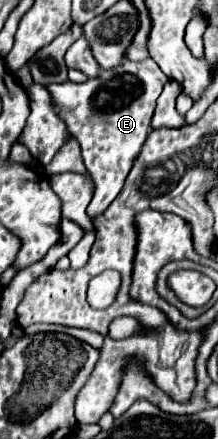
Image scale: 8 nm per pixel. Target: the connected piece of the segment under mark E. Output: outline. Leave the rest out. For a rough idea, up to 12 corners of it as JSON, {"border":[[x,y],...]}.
{"border":[[152,58],[46,86],[96,184],[120,194],[168,78]]}

